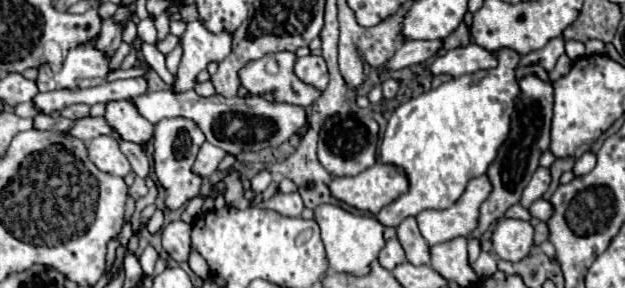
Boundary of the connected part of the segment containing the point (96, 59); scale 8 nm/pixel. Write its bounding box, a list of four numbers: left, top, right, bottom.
[39,40,107,90]

